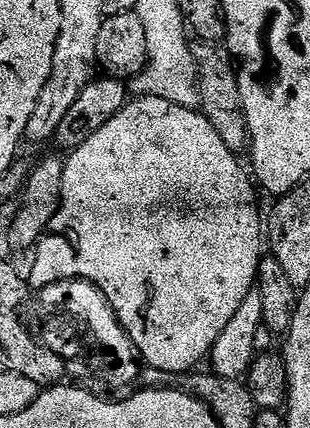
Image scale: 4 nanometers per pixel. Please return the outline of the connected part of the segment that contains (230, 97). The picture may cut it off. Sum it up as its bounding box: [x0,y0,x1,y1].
[192,42,250,153]

